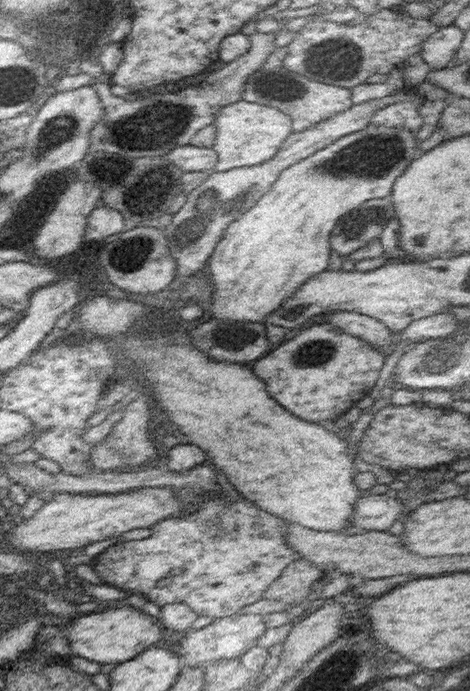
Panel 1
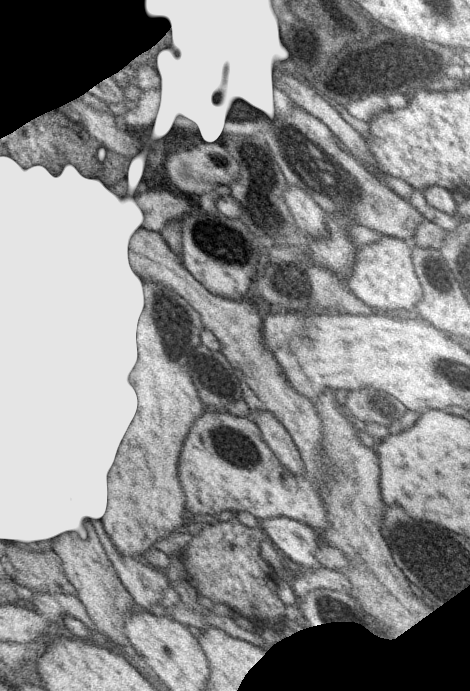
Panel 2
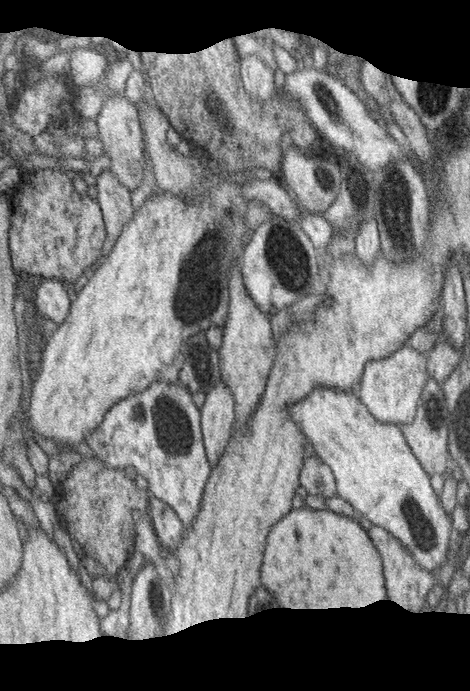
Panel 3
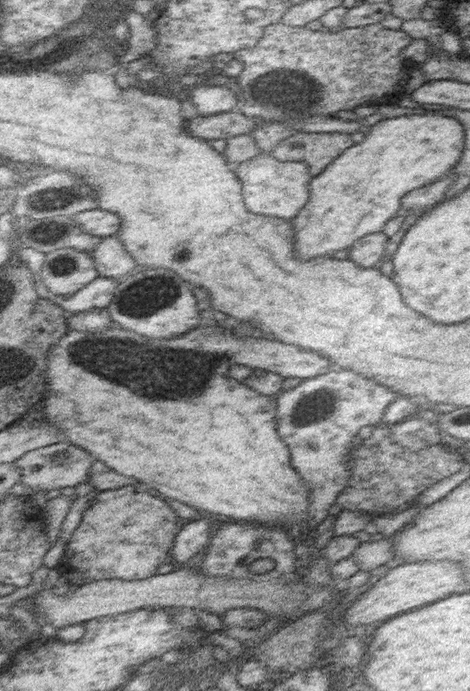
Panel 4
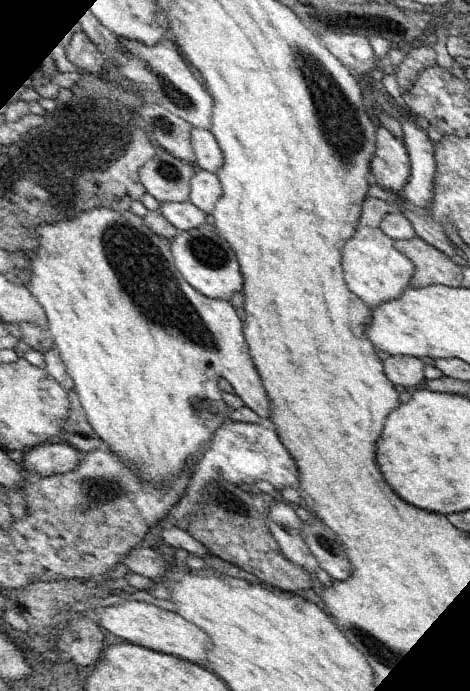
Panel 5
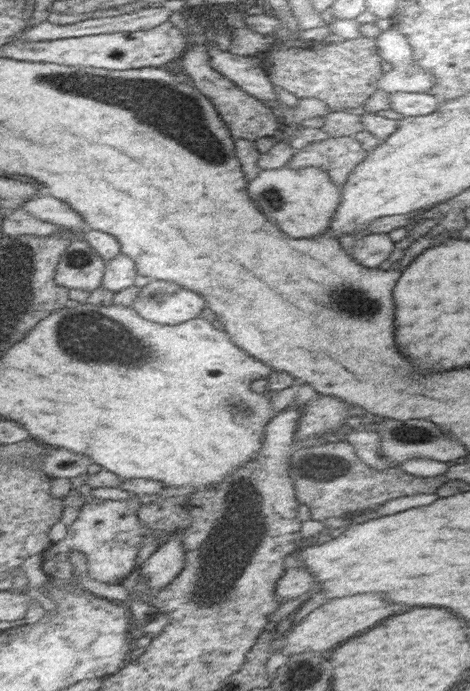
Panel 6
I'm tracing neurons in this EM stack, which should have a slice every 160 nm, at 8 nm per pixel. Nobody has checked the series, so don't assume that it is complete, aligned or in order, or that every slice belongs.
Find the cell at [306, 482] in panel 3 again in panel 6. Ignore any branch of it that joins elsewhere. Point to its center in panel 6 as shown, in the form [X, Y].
[371, 251]

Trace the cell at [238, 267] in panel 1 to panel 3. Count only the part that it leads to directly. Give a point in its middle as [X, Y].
[373, 469]

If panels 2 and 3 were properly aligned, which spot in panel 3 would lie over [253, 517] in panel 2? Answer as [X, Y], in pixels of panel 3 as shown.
[150, 496]

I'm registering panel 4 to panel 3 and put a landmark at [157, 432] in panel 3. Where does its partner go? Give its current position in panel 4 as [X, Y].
[325, 418]

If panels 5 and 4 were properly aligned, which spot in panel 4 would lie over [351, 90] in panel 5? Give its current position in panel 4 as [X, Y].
[140, 80]

